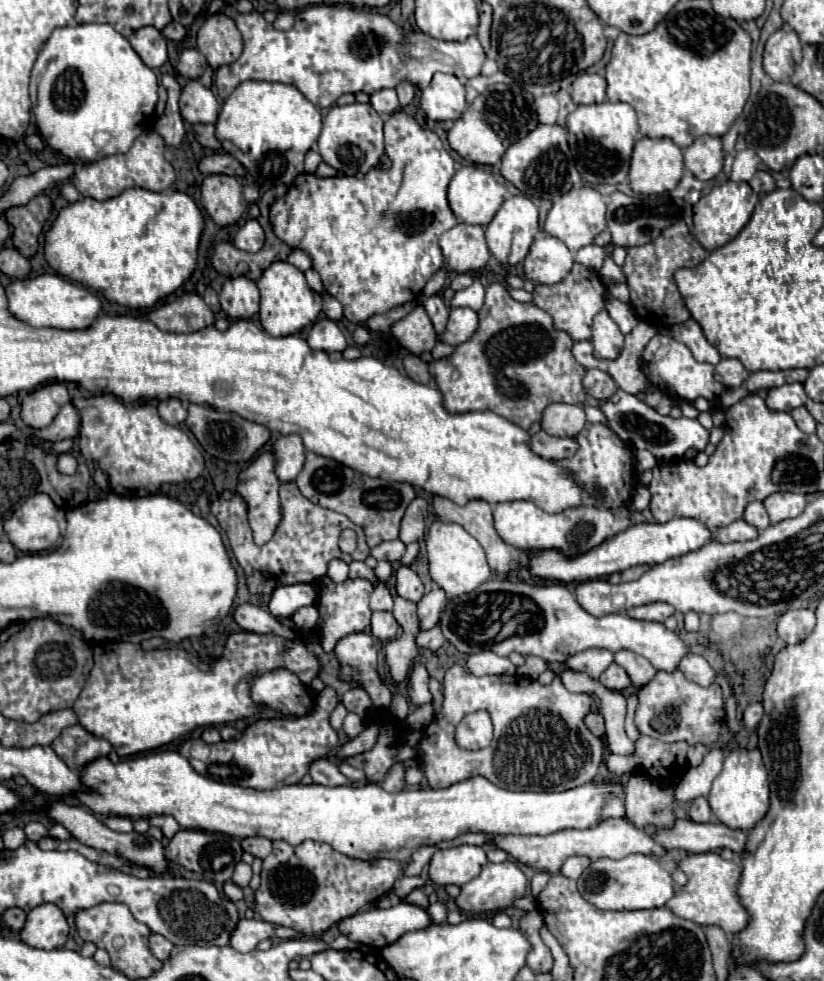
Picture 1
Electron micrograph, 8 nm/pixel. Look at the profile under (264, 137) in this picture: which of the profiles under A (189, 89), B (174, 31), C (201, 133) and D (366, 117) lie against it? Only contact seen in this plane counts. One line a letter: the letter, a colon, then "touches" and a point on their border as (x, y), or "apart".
A: touches (218, 112)
B: apart
C: touches (217, 138)
D: touches (320, 130)

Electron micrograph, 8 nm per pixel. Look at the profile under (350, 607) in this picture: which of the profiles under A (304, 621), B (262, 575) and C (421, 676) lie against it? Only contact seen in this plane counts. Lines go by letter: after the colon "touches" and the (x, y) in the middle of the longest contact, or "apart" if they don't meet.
A: touches (317, 617)
B: touches (318, 578)
C: apart

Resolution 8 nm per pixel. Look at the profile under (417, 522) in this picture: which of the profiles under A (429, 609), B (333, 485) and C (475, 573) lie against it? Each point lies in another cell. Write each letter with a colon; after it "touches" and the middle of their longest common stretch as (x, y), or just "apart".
A: apart
B: touches (403, 515)
C: touches (424, 532)

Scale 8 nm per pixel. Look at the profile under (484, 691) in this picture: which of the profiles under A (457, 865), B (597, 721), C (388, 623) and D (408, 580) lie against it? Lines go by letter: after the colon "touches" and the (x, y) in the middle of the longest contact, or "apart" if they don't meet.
A: apart
B: touches (587, 727)
C: apart
D: apart

